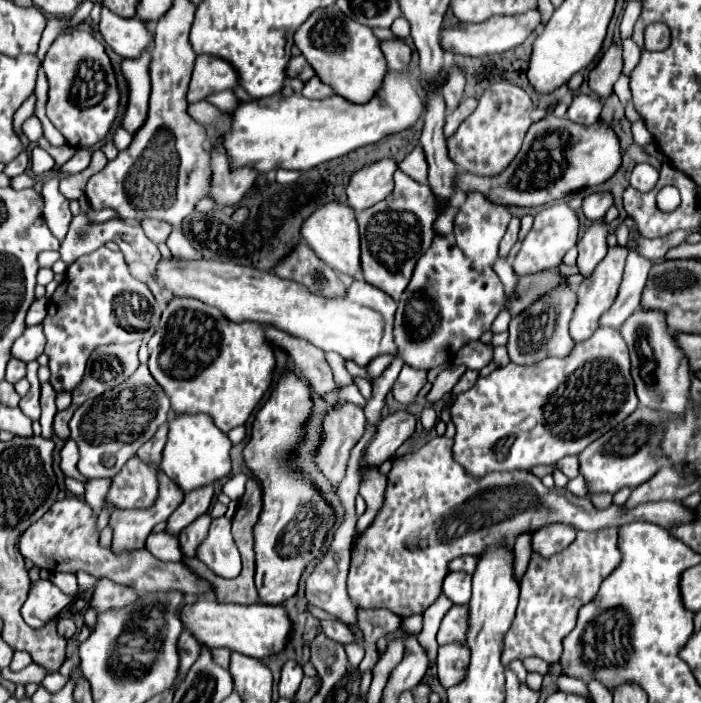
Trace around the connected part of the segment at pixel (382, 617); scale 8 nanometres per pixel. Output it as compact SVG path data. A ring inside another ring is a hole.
M358 611L358 617L360 617L360 629L364 633L364 651L366 651L360 663L360 671L368 671L374 669L378 661L378 651L376 651L378 639L398 631L400 619L396 619L392 611Z

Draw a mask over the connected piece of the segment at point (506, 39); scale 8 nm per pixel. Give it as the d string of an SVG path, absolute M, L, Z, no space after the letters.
M530 9L522 15L506 15L506 17L492 17L484 23L476 23L476 25L468 25L468 27L450 27L446 31L442 31L442 47L448 53L460 53L460 55L472 55L472 57L480 57L480 55L492 55L492 53L504 53L508 49L514 49L518 45L522 45L526 41L526 37L536 31L536 27L540 25L542 15L538 9Z

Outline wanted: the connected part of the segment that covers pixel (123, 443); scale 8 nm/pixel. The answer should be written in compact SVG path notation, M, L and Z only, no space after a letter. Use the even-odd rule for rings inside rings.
M140 365L120 387L82 403L70 419L70 439L76 441L80 451L80 461L76 465L78 471L86 479L114 477L122 465L136 455L138 447L152 439L156 429L168 419L169 411L170 400L152 379L146 365Z

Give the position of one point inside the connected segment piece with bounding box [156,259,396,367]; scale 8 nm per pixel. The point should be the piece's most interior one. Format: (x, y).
(358, 326)

